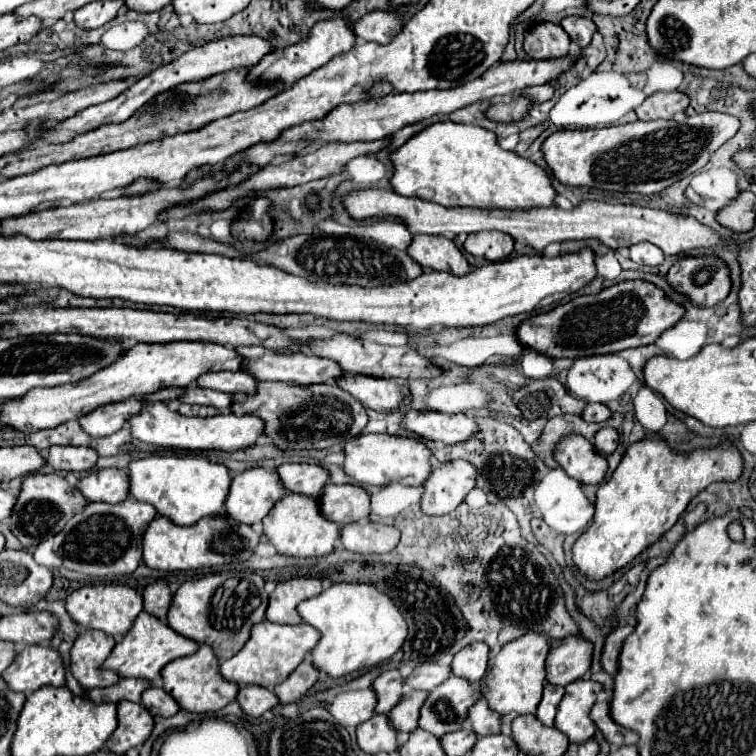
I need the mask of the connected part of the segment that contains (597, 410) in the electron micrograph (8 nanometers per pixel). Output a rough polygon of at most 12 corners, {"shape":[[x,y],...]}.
{"shape":[[587,403],[581,417],[605,423],[611,411],[603,403]]}

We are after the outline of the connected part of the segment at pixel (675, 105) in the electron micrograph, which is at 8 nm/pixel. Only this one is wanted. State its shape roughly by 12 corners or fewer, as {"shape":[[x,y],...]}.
{"shape":[[657,91],[637,109],[637,117],[673,119],[689,107],[683,91]]}

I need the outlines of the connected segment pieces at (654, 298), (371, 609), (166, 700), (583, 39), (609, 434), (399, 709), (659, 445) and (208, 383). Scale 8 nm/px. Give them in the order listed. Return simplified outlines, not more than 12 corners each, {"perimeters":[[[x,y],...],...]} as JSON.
{"perimeters":[[[621,281],[517,327],[549,357],[651,345],[685,309]],[[335,583],[297,613],[321,637],[315,669],[343,677],[407,637],[393,601]],[[147,687],[141,705],[155,717],[175,715],[177,703],[161,687]],[[565,17],[561,27],[581,49],[597,31],[585,17]],[[603,427],[591,441],[601,455],[611,455],[619,445],[619,433]],[[403,691],[387,715],[395,731],[417,729],[425,691]],[[659,437],[601,483],[573,563],[591,581],[627,567],[713,481],[735,447],[677,455]],[[243,371],[199,375],[203,389],[221,393],[253,391],[257,381]]]}

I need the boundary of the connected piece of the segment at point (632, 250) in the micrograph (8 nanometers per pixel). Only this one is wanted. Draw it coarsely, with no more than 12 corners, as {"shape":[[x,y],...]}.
{"shape":[[653,243],[629,247],[629,259],[639,265],[659,265],[665,255]]}

